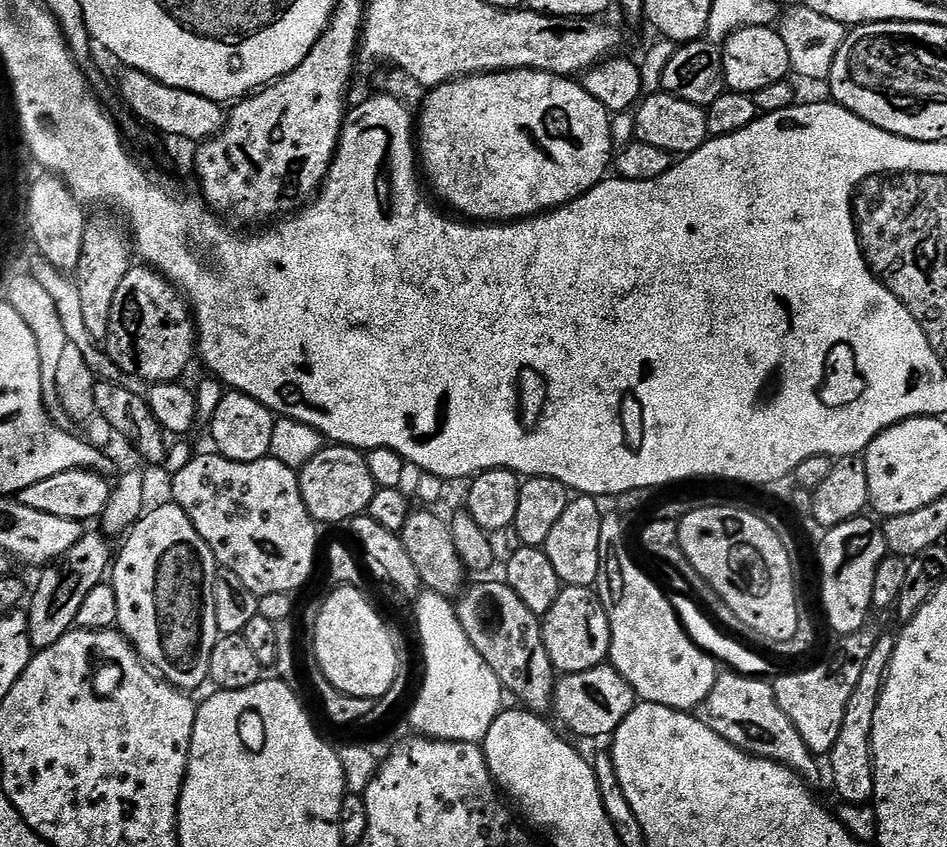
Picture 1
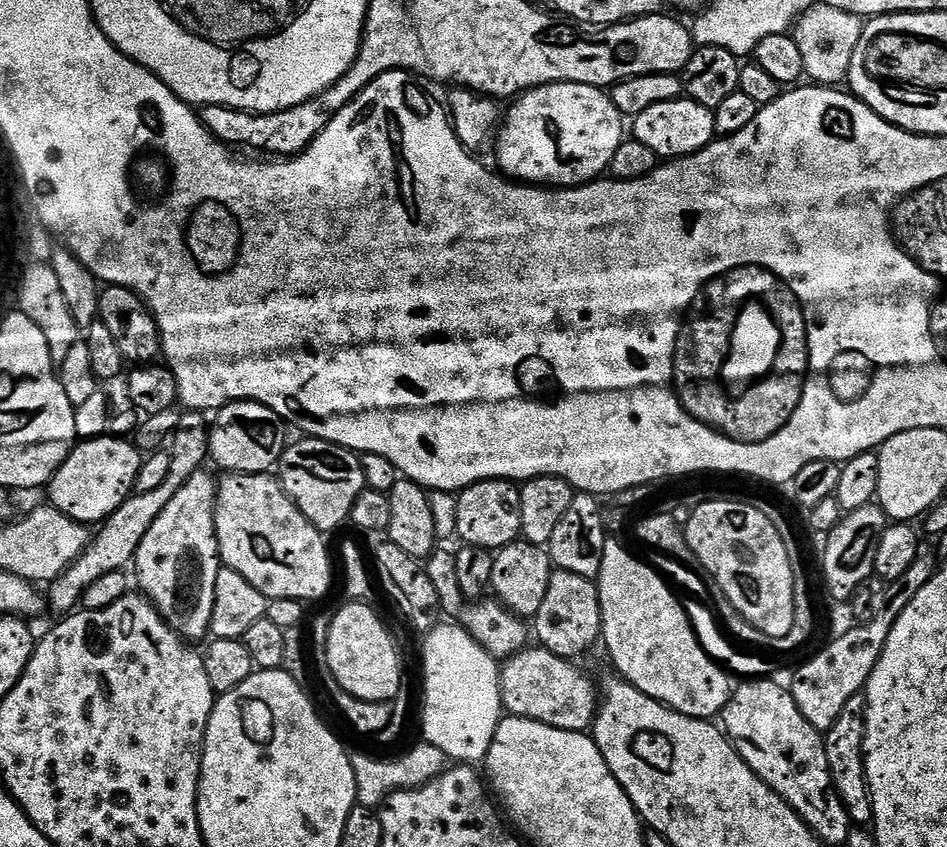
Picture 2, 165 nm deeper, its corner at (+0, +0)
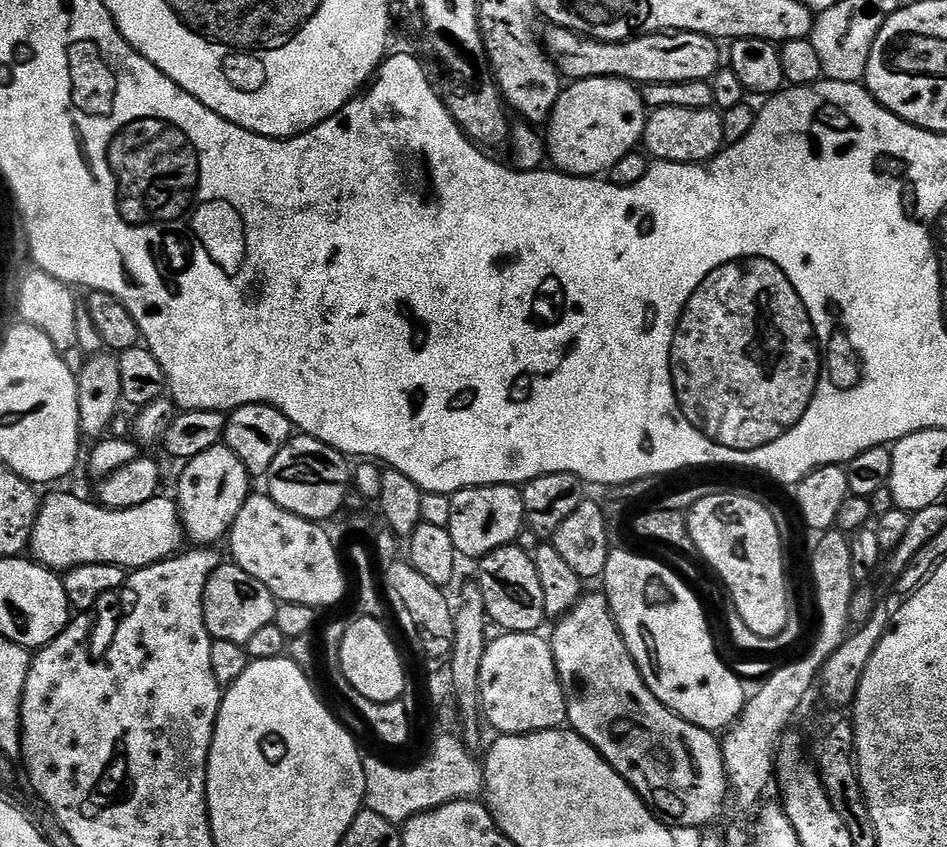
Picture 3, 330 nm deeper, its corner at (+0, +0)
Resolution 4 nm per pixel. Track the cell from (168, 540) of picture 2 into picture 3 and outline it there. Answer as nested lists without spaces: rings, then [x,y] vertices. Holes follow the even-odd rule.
[[[223,442],[204,450],[181,468],[184,469],[180,472],[174,499],[184,524],[184,535],[189,541],[193,540],[191,543],[196,546],[219,545],[219,540],[221,543],[232,531],[238,512],[253,491],[253,477],[248,475],[242,458],[238,458],[238,454],[234,454],[234,450],[230,450]]]

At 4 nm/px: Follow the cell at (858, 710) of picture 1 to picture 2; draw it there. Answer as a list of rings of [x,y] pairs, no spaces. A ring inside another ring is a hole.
[[[864,692],[854,694],[850,702],[838,714],[838,722],[823,733],[826,746],[826,762],[830,762],[830,778],[842,806],[846,806],[846,814],[853,825],[868,826],[872,824],[872,795],[868,789],[868,778],[864,774],[864,739],[866,738],[866,718],[868,717],[868,701]]]

